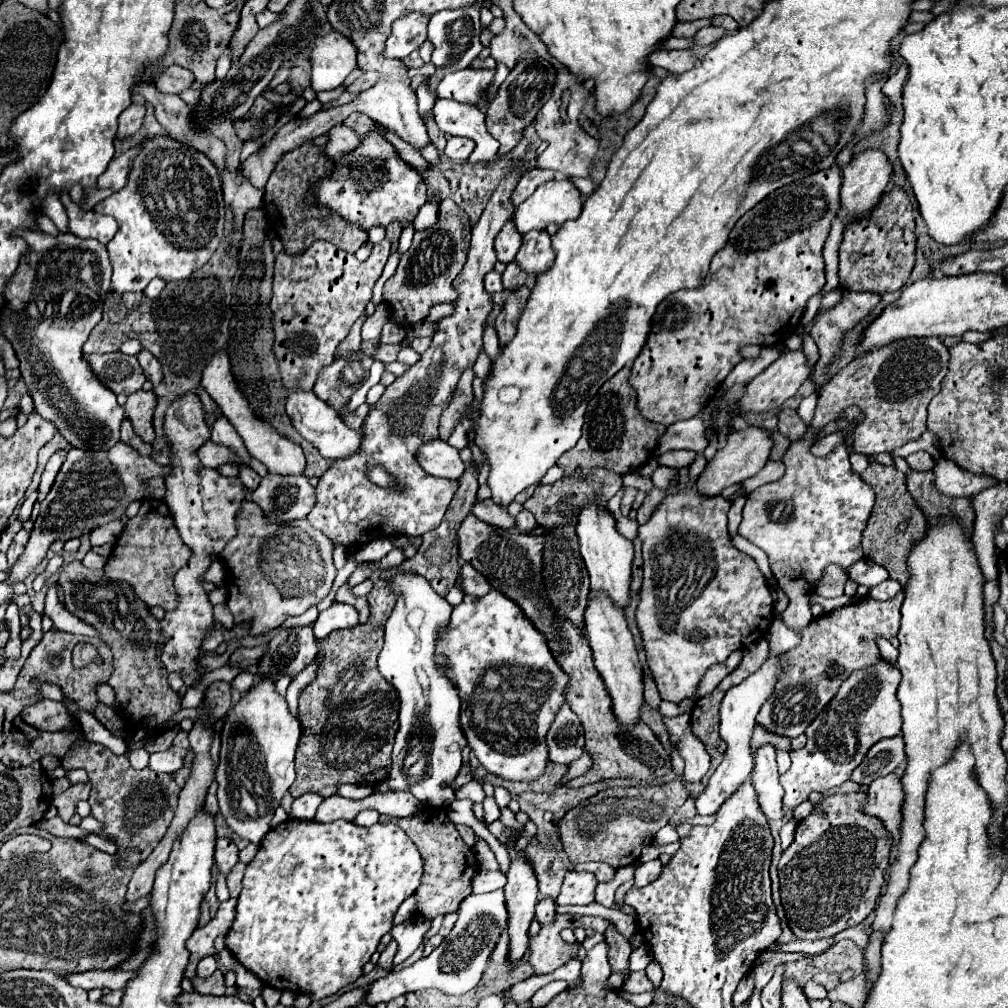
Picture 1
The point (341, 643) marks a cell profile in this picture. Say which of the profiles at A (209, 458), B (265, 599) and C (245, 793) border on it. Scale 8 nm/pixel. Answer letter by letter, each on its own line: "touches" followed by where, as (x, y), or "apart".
A: apart
B: apart
C: touches (295, 752)

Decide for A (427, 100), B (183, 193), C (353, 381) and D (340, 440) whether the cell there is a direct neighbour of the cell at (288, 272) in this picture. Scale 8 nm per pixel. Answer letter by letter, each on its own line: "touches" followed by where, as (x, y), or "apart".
A: apart
B: apart
C: touches (322, 371)
D: touches (300, 390)

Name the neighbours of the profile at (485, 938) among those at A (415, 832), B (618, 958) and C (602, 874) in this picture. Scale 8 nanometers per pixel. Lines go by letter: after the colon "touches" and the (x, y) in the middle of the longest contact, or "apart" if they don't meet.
A: touches (463, 900)
B: apart
C: apart

